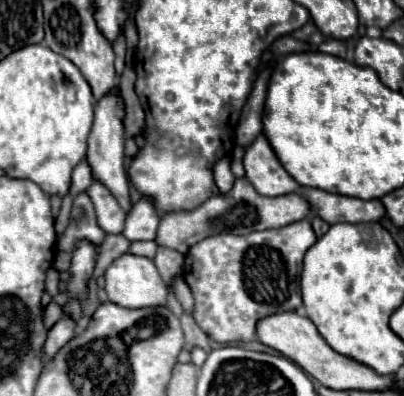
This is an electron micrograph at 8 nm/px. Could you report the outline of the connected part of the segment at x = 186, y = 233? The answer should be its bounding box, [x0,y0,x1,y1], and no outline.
[157,177,309,253]

